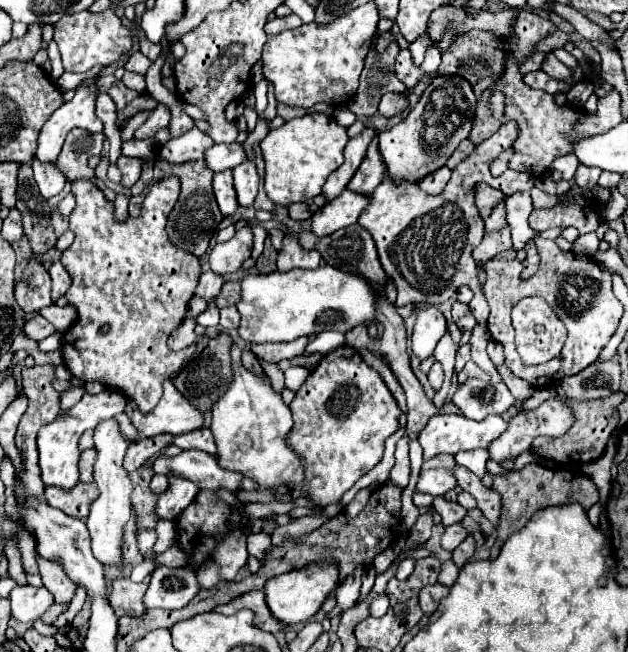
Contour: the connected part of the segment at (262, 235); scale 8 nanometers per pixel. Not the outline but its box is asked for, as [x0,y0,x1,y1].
[250,223,268,259]

